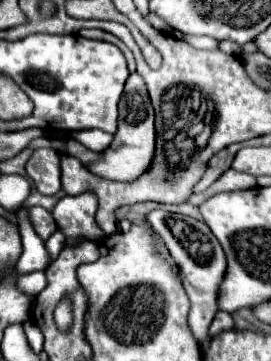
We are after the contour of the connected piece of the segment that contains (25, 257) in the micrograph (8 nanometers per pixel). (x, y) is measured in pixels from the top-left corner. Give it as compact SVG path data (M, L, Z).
M20 210L18 220L20 220L20 236L22 236L22 254L20 254L18 264L16 264L18 274L28 274L34 270L46 270L50 260L48 260L48 252L44 248L44 242L34 232L24 210Z

